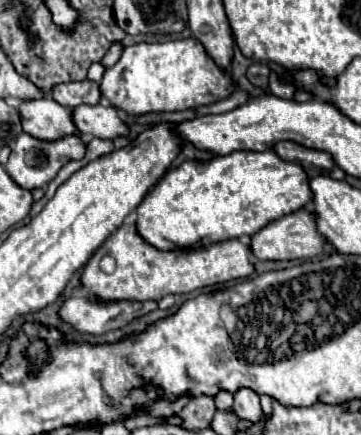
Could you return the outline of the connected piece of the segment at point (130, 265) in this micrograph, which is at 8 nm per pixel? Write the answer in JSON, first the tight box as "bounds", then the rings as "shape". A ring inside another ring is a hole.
{"bounds":[81,222,255,302],"shape":[[[127,222],[117,228],[103,244],[95,250],[81,274],[81,290],[85,290],[93,300],[99,302],[119,302],[119,300],[161,300],[167,294],[189,294],[203,286],[213,286],[237,278],[247,278],[253,274],[255,268],[251,264],[251,248],[241,240],[225,240],[217,244],[209,244],[207,248],[187,248],[187,250],[173,250],[161,252],[155,250],[151,244],[139,238],[133,224]],[[103,256],[111,256],[117,266],[115,272],[107,274],[99,268]]]}

